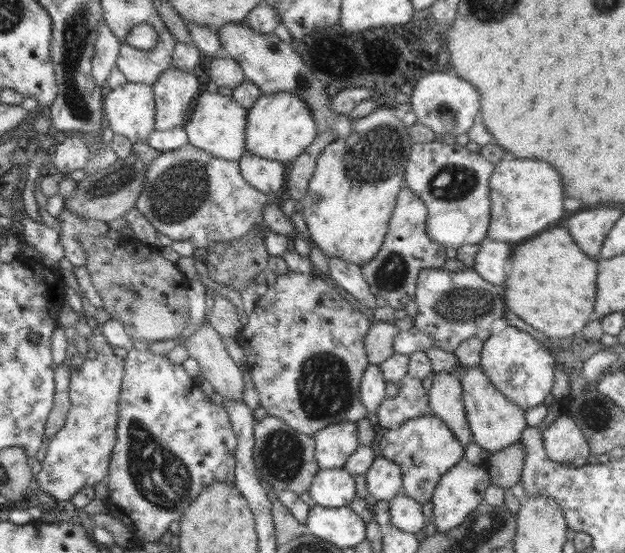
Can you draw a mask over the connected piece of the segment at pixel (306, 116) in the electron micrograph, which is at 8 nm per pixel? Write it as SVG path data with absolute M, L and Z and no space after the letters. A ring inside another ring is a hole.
M287 91L263 94L260 99L249 108L247 113L247 127L245 127L245 148L253 155L274 161L293 162L317 137L322 129L313 120L313 112L309 105L297 95Z

